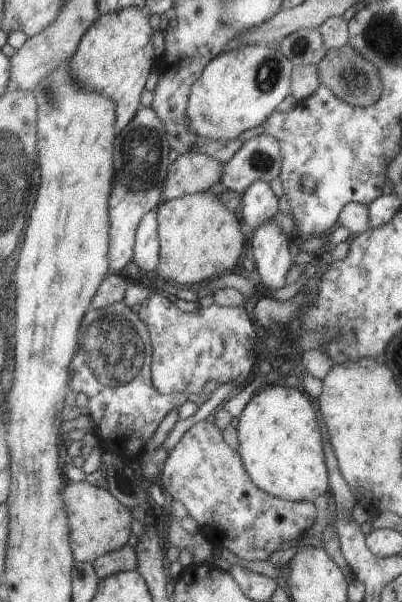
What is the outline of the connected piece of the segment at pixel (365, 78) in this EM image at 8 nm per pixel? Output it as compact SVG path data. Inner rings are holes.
M347 42L343 47L327 50L325 57L317 64L318 76L322 86L329 88L342 102L352 106L373 105L383 91L380 71L374 63L366 60L355 46Z

